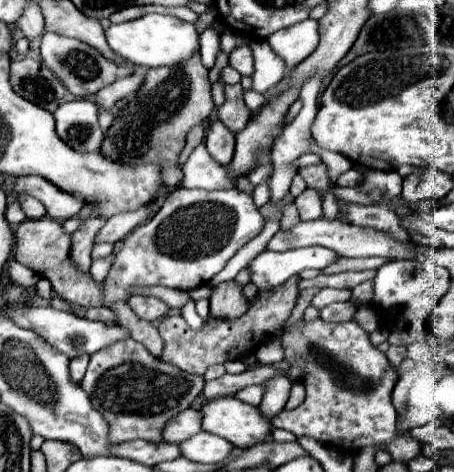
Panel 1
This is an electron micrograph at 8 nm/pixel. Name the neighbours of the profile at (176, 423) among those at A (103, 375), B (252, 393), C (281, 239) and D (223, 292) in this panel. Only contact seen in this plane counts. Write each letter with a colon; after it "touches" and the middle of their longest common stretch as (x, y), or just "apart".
A: touches (170, 419)
B: apart
C: apart
D: apart

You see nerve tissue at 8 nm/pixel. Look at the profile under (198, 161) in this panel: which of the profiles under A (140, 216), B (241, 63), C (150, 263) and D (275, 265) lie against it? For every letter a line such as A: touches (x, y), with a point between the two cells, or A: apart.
A: apart
B: apart
C: touches (206, 190)
D: apart

